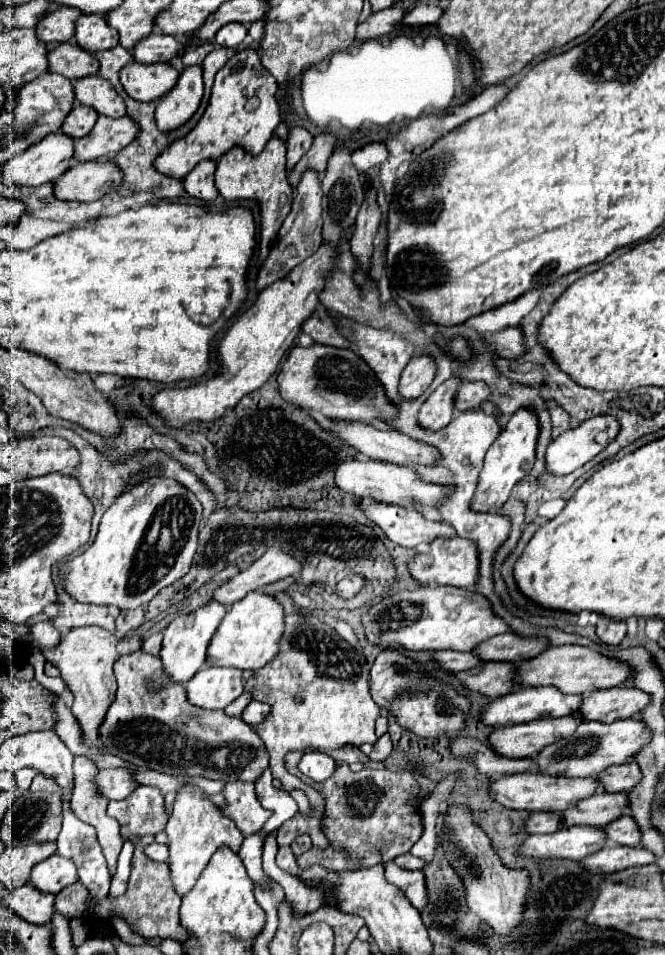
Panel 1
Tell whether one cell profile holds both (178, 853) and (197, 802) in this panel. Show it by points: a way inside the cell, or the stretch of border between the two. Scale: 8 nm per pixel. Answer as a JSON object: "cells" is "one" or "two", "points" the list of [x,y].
{"cells":"one","points":[[191,831]]}

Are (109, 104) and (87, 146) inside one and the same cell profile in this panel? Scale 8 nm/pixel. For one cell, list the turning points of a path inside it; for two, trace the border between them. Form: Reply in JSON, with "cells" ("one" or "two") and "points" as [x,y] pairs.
{"cells":"two","points":[[98,115],[109,116],[109,118],[121,118],[121,116],[126,115]]}

